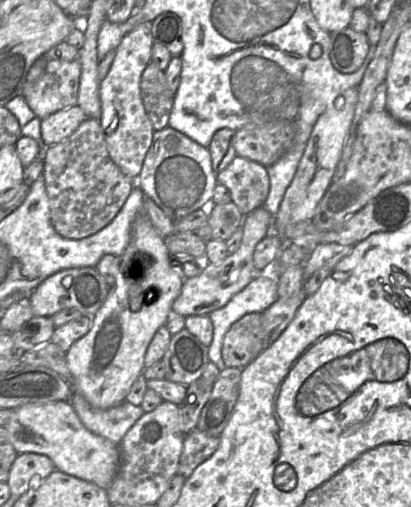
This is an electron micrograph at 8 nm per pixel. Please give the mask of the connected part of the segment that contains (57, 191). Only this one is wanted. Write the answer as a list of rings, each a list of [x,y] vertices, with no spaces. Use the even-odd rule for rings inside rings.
[[[87,118],[69,137],[43,150],[43,173],[55,231],[67,239],[83,239],[107,226],[123,207],[136,180],[126,176],[107,150],[99,120]]]

